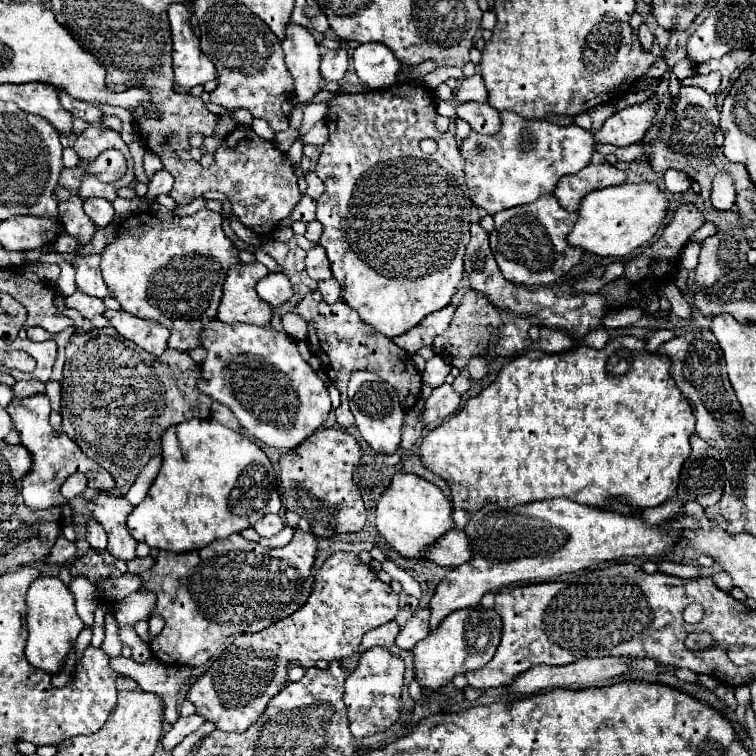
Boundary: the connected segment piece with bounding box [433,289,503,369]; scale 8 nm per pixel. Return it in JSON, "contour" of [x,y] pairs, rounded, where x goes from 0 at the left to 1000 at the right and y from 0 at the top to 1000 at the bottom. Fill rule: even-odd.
{"contour":[[[620,382],[610,393],[610,401],[604,403],[604,409],[599,414],[599,425],[597,425],[594,435],[575,446],[573,462],[578,470],[586,472],[589,480],[594,480],[604,488],[615,488],[618,480],[623,478],[623,472],[631,472],[634,467],[642,467],[647,462],[647,454],[660,443],[663,430],[665,430],[665,422],[663,422],[660,409],[655,403],[649,403],[649,398],[644,398],[644,393],[639,393],[639,388],[628,388],[628,382]]]}

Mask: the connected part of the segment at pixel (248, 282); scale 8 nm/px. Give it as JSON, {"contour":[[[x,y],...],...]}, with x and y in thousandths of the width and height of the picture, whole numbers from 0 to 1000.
{"contour":[[[343,345],[306,351],[295,374],[287,422],[295,427],[321,425],[351,433],[358,422],[358,406],[337,388],[337,374],[353,361],[353,353]]]}

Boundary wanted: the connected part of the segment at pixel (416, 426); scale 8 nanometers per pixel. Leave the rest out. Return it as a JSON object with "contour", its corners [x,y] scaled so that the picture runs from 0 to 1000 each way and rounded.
{"contour":[[[552,530],[552,536],[538,544],[538,560],[533,567],[533,581],[530,581],[533,594],[546,594],[552,581],[560,575],[560,562],[552,557],[554,544],[557,544],[557,530]]]}

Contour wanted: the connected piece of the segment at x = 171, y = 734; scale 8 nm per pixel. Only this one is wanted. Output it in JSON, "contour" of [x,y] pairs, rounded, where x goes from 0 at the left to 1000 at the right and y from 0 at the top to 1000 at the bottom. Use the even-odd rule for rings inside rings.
{"contour":[[[261,943],[258,946],[250,946],[250,948],[237,948],[234,956],[218,970],[216,975],[216,988],[221,993],[226,993],[231,985],[237,985],[250,970],[261,967],[266,959],[271,956],[271,948],[263,948]]]}

